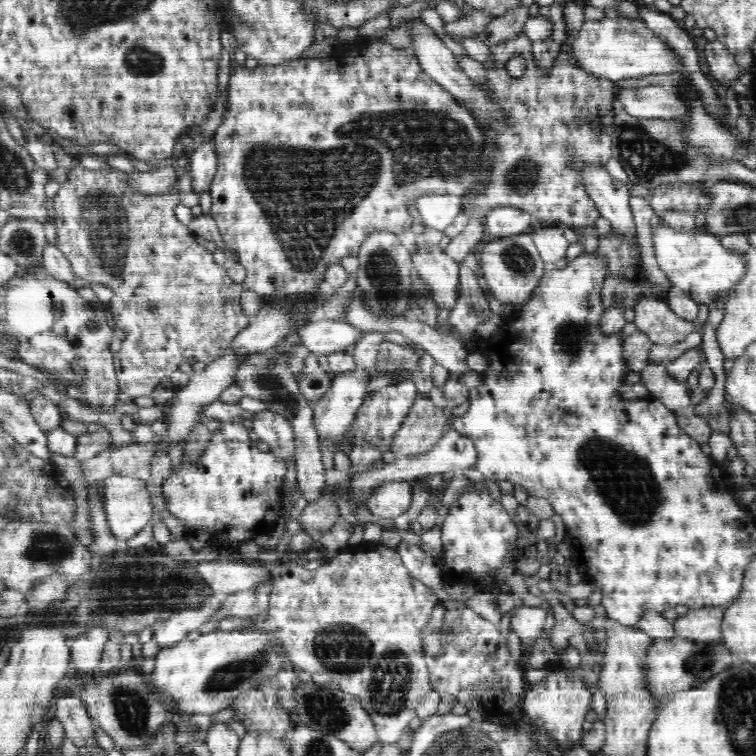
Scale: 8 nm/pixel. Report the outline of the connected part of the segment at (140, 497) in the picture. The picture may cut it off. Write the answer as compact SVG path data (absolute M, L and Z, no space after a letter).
M114 474L107 478L103 486L103 516L110 525L110 532L122 543L130 540L140 530L144 530L154 516L154 505L150 499L150 491L142 479L124 474Z

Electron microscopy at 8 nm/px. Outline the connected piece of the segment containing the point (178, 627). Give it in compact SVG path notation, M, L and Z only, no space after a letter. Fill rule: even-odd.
M214 596L210 598L206 604L206 610L182 610L178 614L172 614L168 620L154 624L156 632L154 638L160 646L168 646L168 644L176 644L186 639L188 633L192 631L200 631L206 625L210 616L214 615L218 609L222 607L223 596Z

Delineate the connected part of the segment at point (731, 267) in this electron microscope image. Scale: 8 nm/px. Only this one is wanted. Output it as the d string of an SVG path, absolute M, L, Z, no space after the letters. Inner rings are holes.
M662 224L654 232L654 250L656 250L658 265L669 280L668 285L681 288L689 293L694 302L706 304L708 307L716 298L725 300L730 294L730 288L746 274L745 256L722 247L719 238L707 230L678 232Z

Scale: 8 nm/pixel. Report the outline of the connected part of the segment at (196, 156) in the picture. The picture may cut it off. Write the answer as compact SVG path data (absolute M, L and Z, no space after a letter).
M206 140L204 144L192 150L190 157L190 173L194 193L200 196L210 190L214 176L217 173L218 162L216 159L214 140Z

